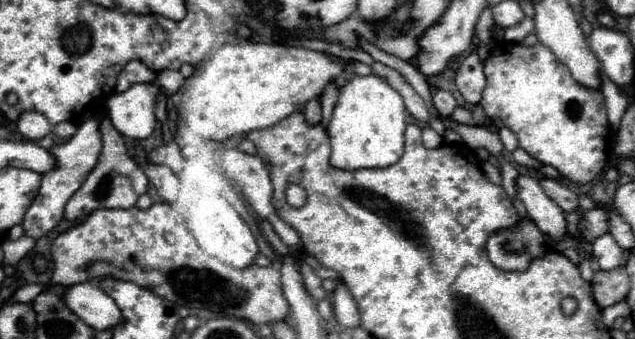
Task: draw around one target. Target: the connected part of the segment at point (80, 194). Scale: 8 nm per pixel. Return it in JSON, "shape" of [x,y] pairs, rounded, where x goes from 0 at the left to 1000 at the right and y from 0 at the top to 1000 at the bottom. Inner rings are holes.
{"shape":[[[164,351],[157,369],[157,386],[161,386],[161,416],[164,416],[161,445],[157,445],[157,469],[154,469],[151,493],[142,504],[132,546],[110,581],[110,593],[104,605],[104,646],[107,652],[123,652],[126,640],[142,634],[154,611],[157,617],[183,617],[183,611],[205,617],[208,605],[214,605],[214,587],[233,563],[233,522],[202,463],[198,434],[195,434],[195,404],[183,386],[176,357]],[[208,558],[211,558],[211,599],[208,599]]]}

